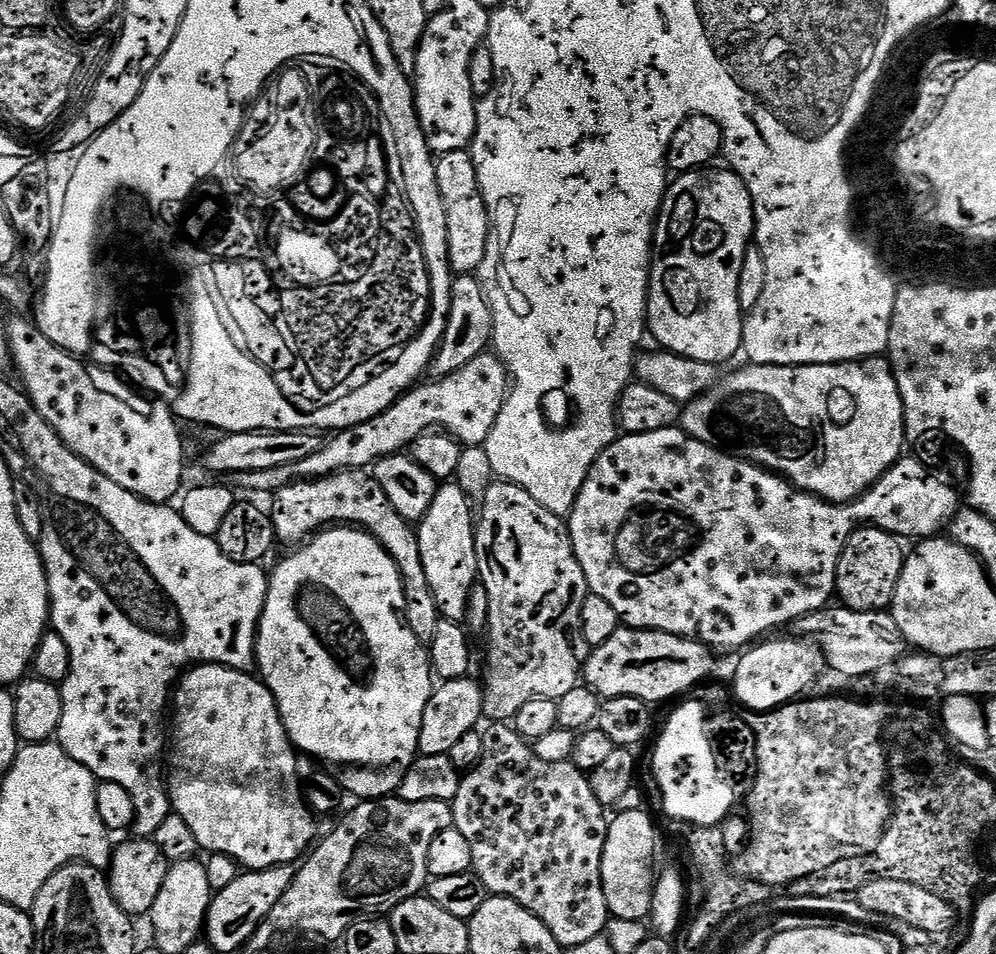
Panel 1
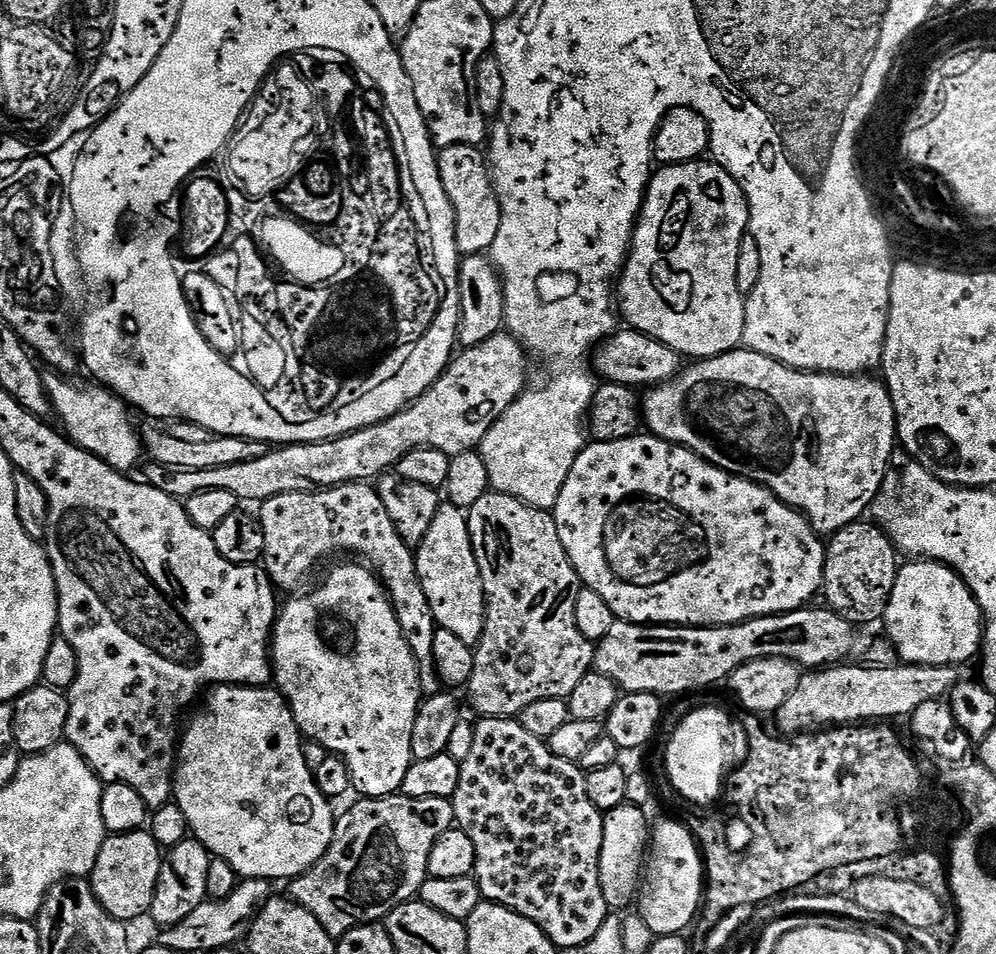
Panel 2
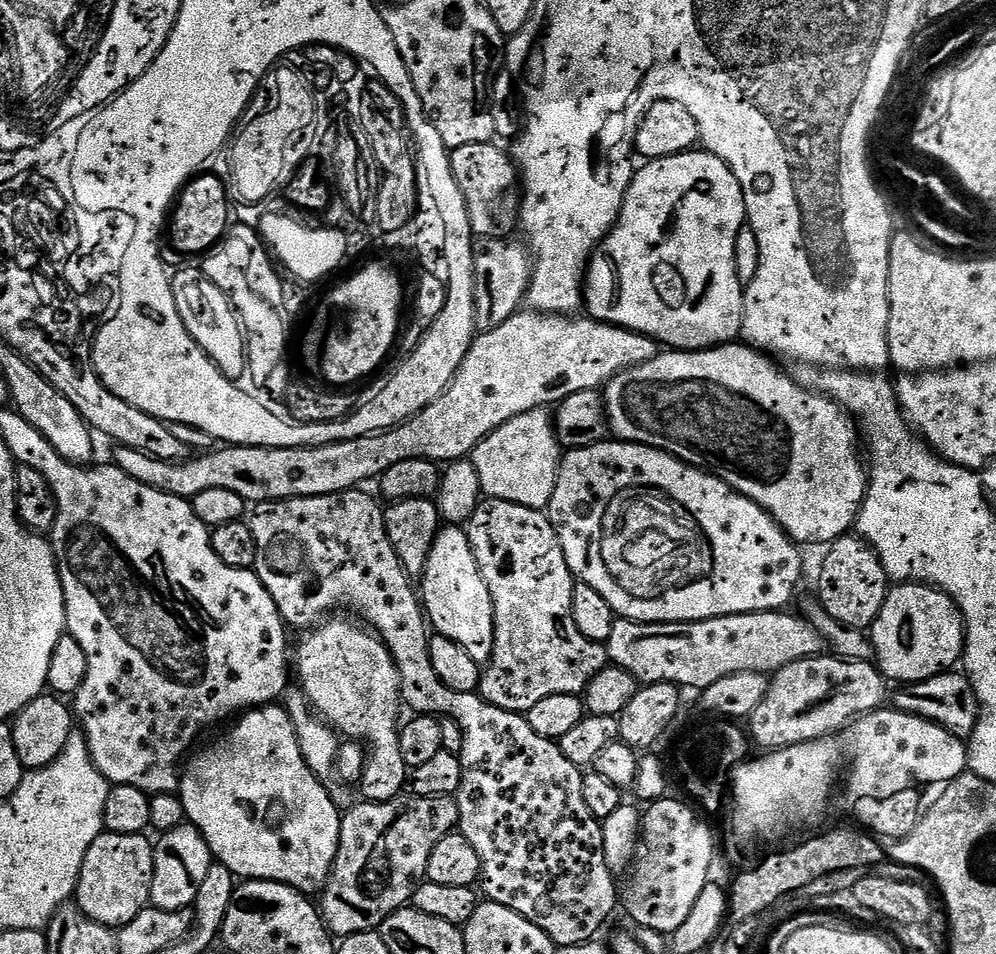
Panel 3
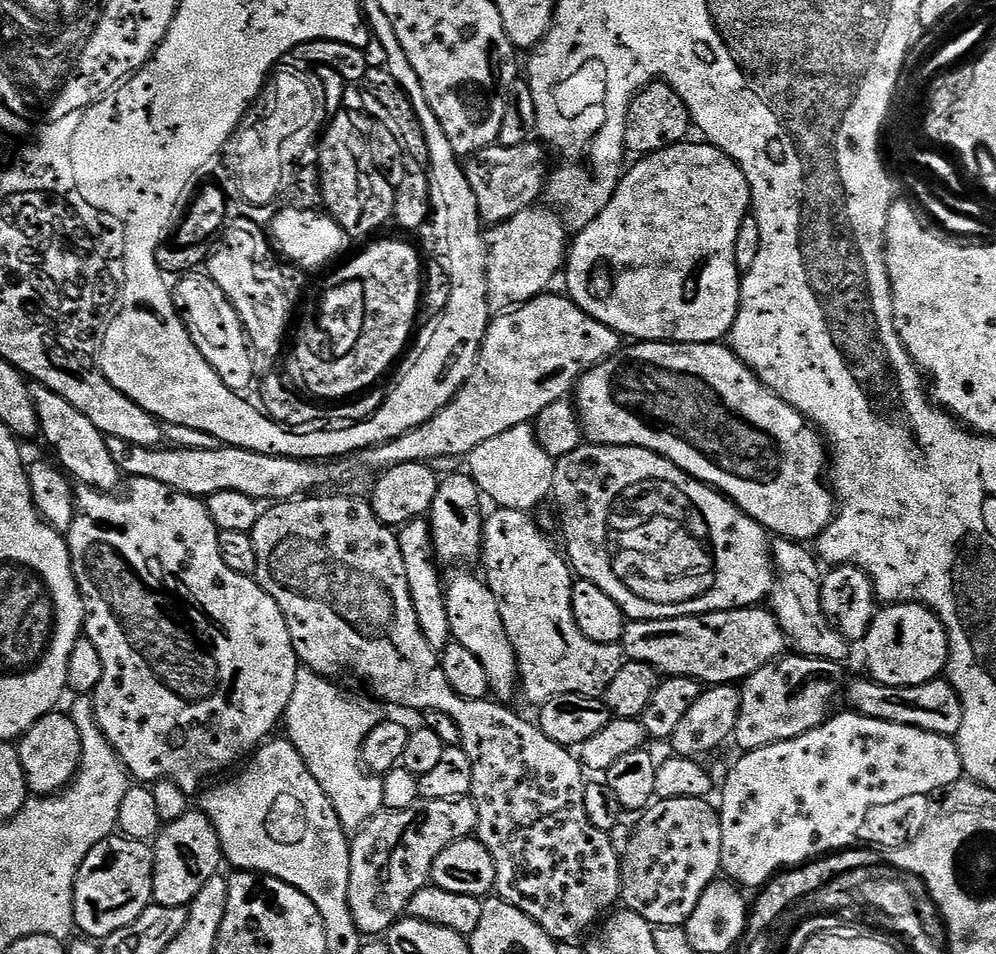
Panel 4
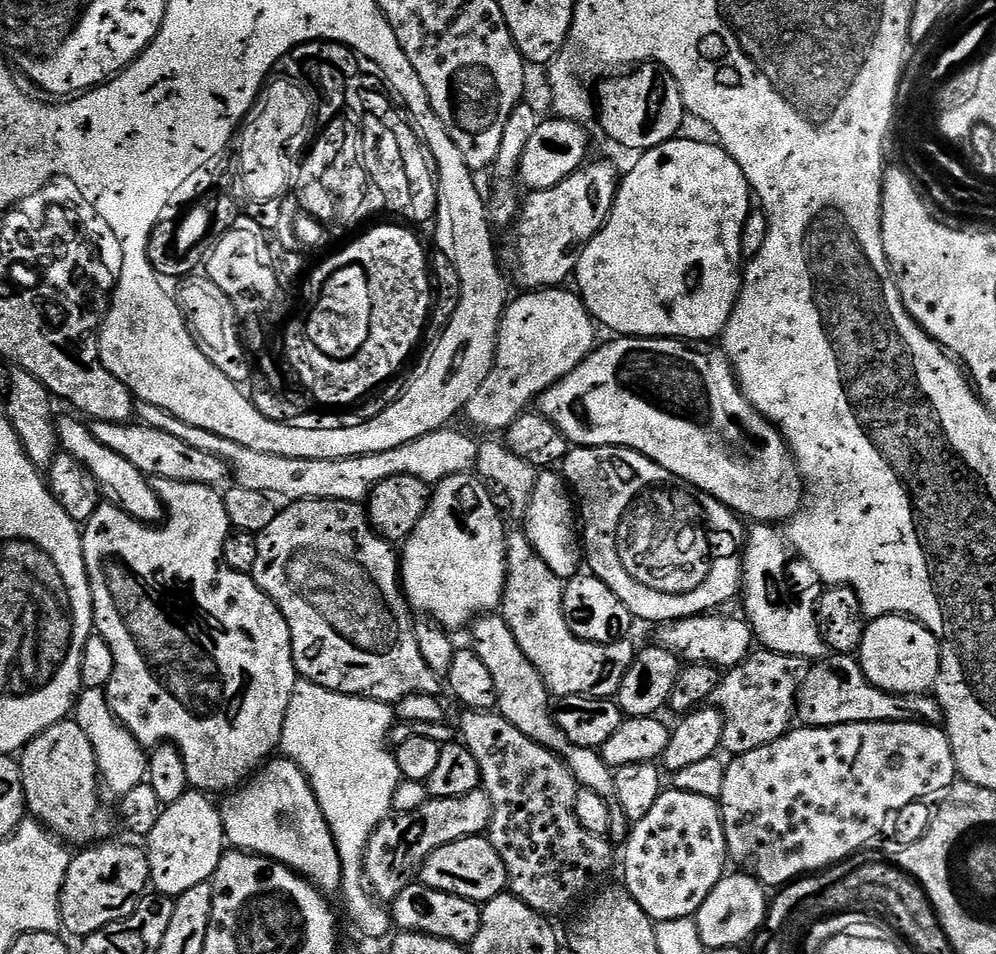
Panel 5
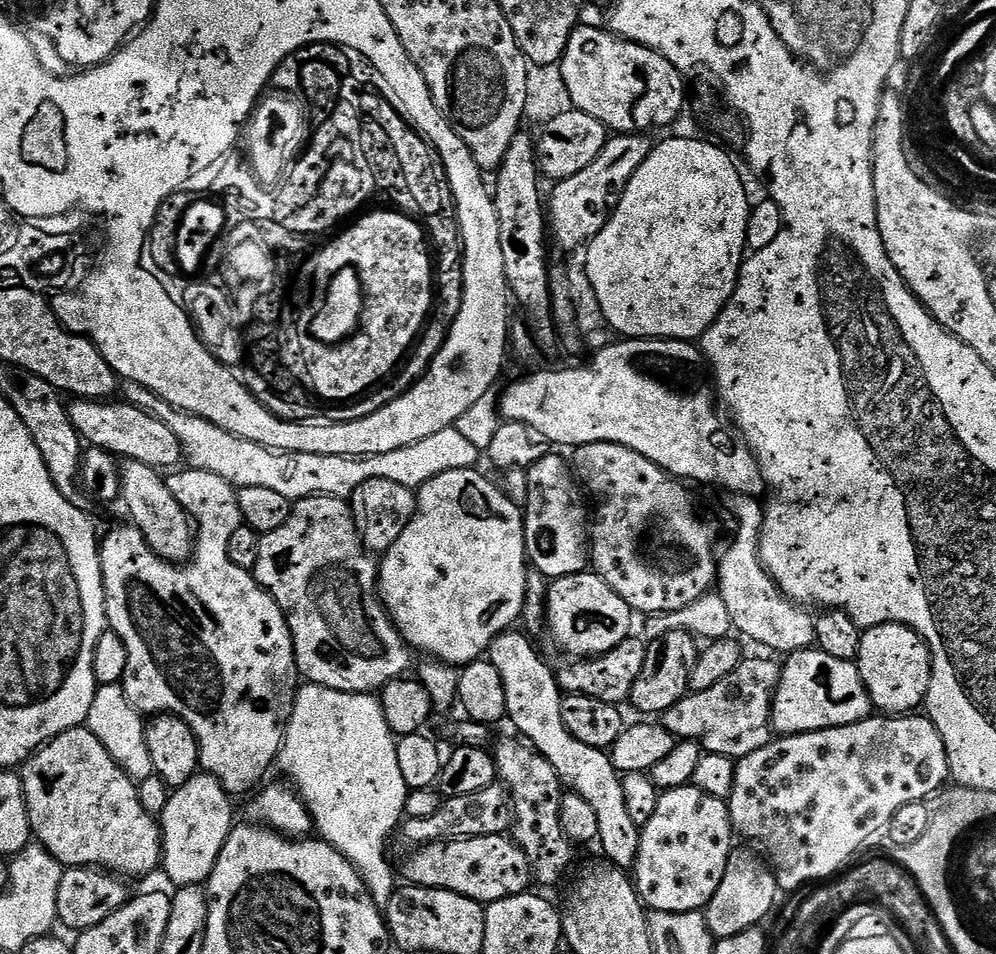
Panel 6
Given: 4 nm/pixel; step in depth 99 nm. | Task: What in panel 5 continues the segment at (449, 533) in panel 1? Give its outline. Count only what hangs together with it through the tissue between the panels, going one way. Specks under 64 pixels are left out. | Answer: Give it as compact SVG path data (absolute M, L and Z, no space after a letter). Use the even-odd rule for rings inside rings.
M481 615L471 625L471 632L474 651L478 658L482 658L482 662L486 662L486 670L490 670L494 678L498 712L513 723L523 735L528 735L534 743L541 744L557 754L572 772L579 787L594 790L602 794L604 800L611 801L616 794L613 769L608 767L608 763L597 749L572 744L556 724L553 705L550 702L548 704L548 700L550 701L548 687L530 662L530 658L522 654L522 646L514 642L514 634L510 634L510 626L504 621L503 615Z

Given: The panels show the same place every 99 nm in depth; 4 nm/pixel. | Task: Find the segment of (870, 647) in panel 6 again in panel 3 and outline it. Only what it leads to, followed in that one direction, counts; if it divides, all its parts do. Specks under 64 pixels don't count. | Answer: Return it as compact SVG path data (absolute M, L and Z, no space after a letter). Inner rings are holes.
M900 582L889 587L885 604L870 627L870 639L880 671L889 681L907 686L955 669L964 655L966 629L960 607L939 588Z

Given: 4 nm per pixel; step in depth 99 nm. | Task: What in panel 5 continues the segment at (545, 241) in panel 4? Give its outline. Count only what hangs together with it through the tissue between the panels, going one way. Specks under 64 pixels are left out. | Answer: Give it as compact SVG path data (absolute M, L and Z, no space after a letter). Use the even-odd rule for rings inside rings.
M604 160L598 161L597 164L592 163L585 163L583 168L570 174L570 178L558 182L558 186L550 190L529 191L528 197L523 197L519 205L519 215L514 221L514 231L516 230L516 276L525 284L525 289L539 290L563 285L564 279L567 276L569 279L575 273L580 251L596 237L598 230L602 230L608 215L612 213L618 187L616 168Z

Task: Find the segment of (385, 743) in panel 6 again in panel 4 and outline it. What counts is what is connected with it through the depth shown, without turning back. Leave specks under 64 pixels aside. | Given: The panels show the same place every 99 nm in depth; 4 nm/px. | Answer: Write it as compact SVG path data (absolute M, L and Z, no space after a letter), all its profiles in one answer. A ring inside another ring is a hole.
M303 666L295 672L294 693L285 712L287 739L302 754L323 792L330 798L340 824L350 834L363 828L370 817L384 805L384 782L381 777L363 768L363 747L369 732L380 721L364 705L346 698L327 677Z

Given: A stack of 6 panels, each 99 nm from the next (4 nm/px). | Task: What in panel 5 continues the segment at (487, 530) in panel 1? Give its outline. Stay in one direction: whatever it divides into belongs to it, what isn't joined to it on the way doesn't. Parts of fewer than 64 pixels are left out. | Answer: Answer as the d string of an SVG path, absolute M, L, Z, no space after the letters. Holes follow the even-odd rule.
M516 530L516 532L509 531L508 538L508 577L504 583L504 595L502 597L502 615L504 621L510 626L510 634L514 634L514 642L518 642L518 646L522 646L522 654L526 654L526 658L530 658L530 662L538 670L538 674L543 678L544 684L548 687L549 693L553 697L559 698L563 696L578 695L588 696L591 699L607 700L615 697L616 692L622 686L622 678L626 678L626 670L630 670L630 666L634 662L636 653L638 651L637 645L632 645L628 638L621 638L612 640L608 644L595 644L589 640L579 640L570 629L566 626L564 621L564 585L565 581L558 578L558 574L554 574L554 570L550 570L550 566L546 566L546 562L542 562L542 558L534 550L534 546L524 535L523 531Z

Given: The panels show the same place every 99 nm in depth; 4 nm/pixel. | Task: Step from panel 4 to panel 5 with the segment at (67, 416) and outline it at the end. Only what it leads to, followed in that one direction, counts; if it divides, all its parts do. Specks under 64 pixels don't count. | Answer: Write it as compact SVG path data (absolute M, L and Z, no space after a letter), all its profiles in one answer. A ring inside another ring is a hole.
M72 416L61 419L57 425L57 439L61 449L85 465L92 475L96 476L101 489L108 491L109 488L113 496L111 499L125 512L129 512L134 519L142 524L159 525L166 515L166 509L156 493L153 481L145 476L142 470L138 470L134 462L126 462L122 454L114 454L110 446L104 446L102 442L94 438L89 425L84 426L78 420L79 417Z

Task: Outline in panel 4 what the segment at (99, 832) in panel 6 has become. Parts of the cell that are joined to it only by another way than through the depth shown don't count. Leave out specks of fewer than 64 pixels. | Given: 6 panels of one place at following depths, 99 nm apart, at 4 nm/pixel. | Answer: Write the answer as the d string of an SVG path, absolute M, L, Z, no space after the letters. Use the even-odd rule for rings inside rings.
M67 711L47 712L41 720L34 722L30 730L18 741L18 751L29 793L37 796L54 796L71 784L80 768L82 738L75 722Z

